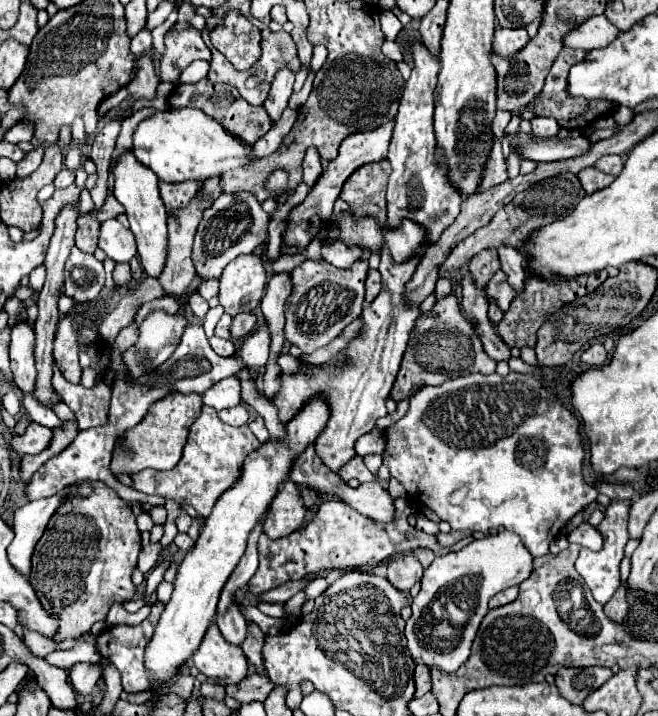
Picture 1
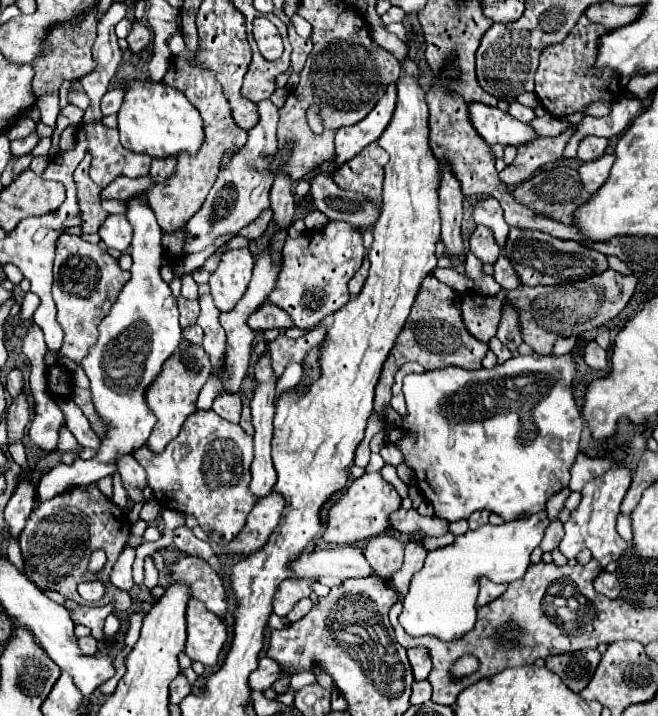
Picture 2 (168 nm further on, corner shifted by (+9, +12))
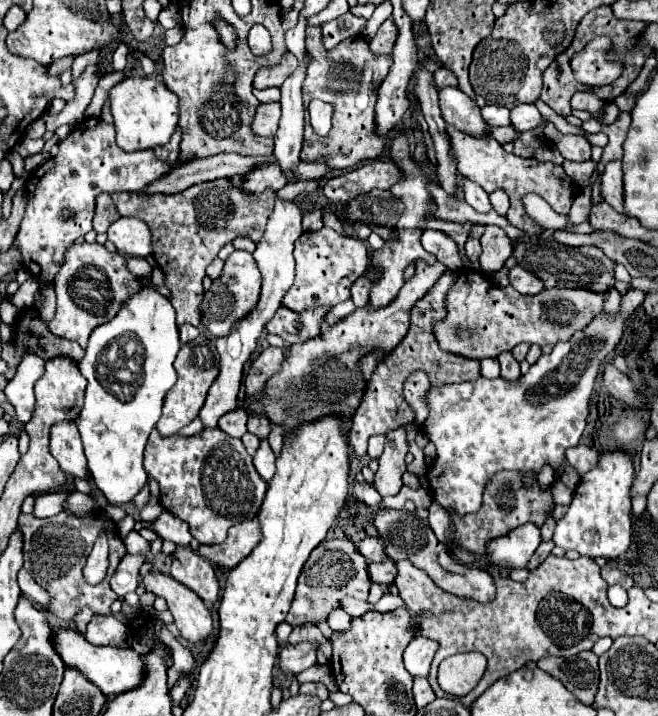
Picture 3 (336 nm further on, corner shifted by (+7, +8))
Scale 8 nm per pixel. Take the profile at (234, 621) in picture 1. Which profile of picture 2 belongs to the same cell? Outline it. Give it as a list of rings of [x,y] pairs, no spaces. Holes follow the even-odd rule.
[[[180,556],[172,564],[172,580],[186,582],[194,598],[202,600],[216,616],[224,616],[226,612],[226,592],[216,570],[202,558],[196,556]]]

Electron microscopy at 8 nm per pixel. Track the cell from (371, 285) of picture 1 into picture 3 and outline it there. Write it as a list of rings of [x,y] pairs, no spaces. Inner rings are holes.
[[[360,276],[352,284],[352,302],[356,304],[356,308],[362,308],[366,304],[368,292],[370,292],[370,280],[368,280],[368,276]]]

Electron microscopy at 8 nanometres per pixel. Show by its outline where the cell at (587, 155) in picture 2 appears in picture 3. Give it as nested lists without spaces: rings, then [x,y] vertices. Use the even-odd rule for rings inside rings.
[[[548,122],[546,130],[544,130],[548,142],[554,142],[554,146],[562,152],[562,156],[566,160],[574,160],[574,162],[584,162],[590,160],[590,150],[592,144],[584,138],[584,136],[572,136],[572,134],[560,134],[556,130],[554,124]]]

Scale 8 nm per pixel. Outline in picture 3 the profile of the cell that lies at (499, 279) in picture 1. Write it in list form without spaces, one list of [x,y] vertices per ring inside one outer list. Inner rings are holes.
[[[514,266],[510,272],[508,272],[508,280],[510,280],[510,286],[514,290],[518,290],[520,294],[538,294],[542,292],[542,282],[532,274],[532,272],[526,272],[524,268],[520,266]]]

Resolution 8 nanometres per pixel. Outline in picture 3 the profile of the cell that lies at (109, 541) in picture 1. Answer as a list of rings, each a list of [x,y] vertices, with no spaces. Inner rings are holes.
[[[60,512],[50,518],[36,518],[34,514],[22,514],[18,524],[24,532],[24,568],[42,588],[46,588],[50,592],[50,596],[52,596],[50,610],[58,618],[70,620],[84,606],[88,606],[94,614],[104,614],[104,616],[110,614],[110,606],[114,600],[118,600],[118,596],[112,592],[108,582],[110,582],[118,562],[126,554],[126,546],[118,534],[116,524],[110,518],[106,518],[102,514],[94,514],[94,512],[84,514],[84,516]],[[100,536],[106,536],[108,544],[110,544],[110,568],[108,568],[108,576],[102,584],[90,586],[82,576],[82,568],[86,564],[86,558],[88,558],[94,542]]]

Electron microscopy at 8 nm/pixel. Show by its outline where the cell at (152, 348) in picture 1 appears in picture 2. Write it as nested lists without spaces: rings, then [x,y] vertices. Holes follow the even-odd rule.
[[[138,196],[128,200],[126,216],[134,228],[134,240],[130,246],[130,256],[134,260],[130,268],[132,278],[120,290],[110,314],[98,324],[100,336],[92,346],[92,352],[88,352],[88,356],[80,362],[90,380],[94,412],[102,420],[106,432],[100,438],[100,448],[96,450],[94,458],[76,460],[74,466],[56,466],[52,472],[46,472],[40,478],[40,502],[62,494],[70,486],[88,486],[106,476],[114,476],[118,458],[134,454],[146,444],[156,424],[156,416],[146,404],[146,388],[158,378],[162,364],[178,350],[182,340],[176,298],[160,276],[162,230],[152,208],[148,206],[148,198]]]

